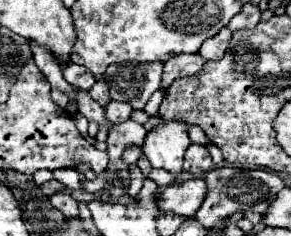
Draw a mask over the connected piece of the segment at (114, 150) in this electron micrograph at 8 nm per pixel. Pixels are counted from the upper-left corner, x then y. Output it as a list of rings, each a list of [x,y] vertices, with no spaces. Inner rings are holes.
[[[127,120],[123,124],[111,124],[109,128],[109,136],[107,136],[107,152],[109,152],[109,182],[113,180],[113,174],[117,170],[127,168],[127,164],[121,162],[121,154],[129,148],[129,146],[139,146],[143,142],[143,134],[147,130],[143,128],[143,124],[137,124],[133,120]]]

